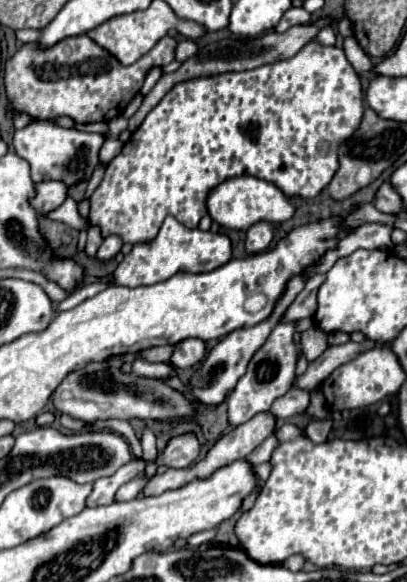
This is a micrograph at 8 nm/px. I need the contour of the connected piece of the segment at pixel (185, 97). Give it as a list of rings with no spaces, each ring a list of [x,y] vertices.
[[[310,41],[308,45],[304,45],[294,57],[290,59],[282,59],[270,65],[262,65],[256,67],[252,71],[242,71],[242,73],[224,73],[224,75],[214,75],[214,77],[198,77],[198,79],[190,79],[184,83],[178,83],[144,119],[144,123],[130,135],[130,139],[124,143],[120,155],[116,155],[106,169],[106,175],[102,179],[102,183],[98,185],[98,189],[92,193],[90,197],[90,225],[100,229],[102,239],[110,237],[110,235],[118,235],[122,239],[122,243],[150,243],[156,237],[156,231],[160,229],[162,221],[172,215],[176,217],[180,223],[184,223],[186,227],[198,227],[200,219],[208,213],[206,211],[206,199],[210,195],[210,191],[214,187],[218,187],[222,181],[238,177],[238,175],[252,175],[270,183],[276,183],[288,197],[302,197],[302,199],[310,199],[316,197],[334,177],[336,169],[338,169],[338,147],[342,141],[346,141],[360,125],[364,113],[364,95],[362,95],[362,85],[360,79],[354,71],[354,67],[348,63],[346,55],[342,49],[338,47],[324,47],[318,41]]]

